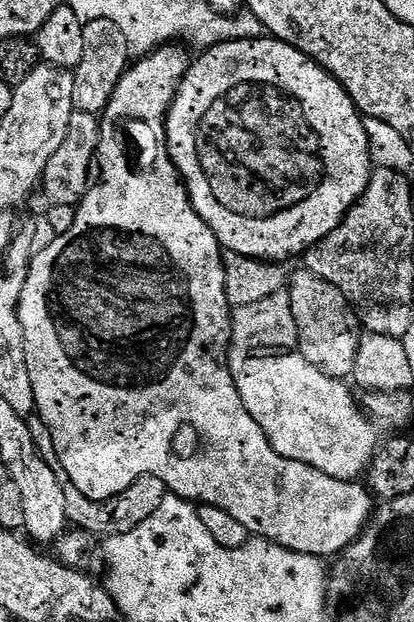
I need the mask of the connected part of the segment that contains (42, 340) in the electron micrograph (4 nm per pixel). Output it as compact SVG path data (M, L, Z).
M174 43L165 44L150 52L148 56L136 59L128 67L126 74L117 82L117 90L113 90L113 98L109 106L101 113L99 122L99 145L95 151L93 179L87 186L83 200L75 208L73 226L69 230L58 233L52 244L36 251L31 257L31 268L25 278L25 286L19 299L19 317L25 330L25 354L29 366L29 382L33 382L33 398L38 419L49 426L49 434L53 434L53 446L57 446L57 458L61 458L61 466L65 466L65 474L69 474L69 482L85 494L90 500L108 500L133 486L137 478L152 476L161 478L167 484L170 495L180 496L188 502L198 502L217 506L217 510L225 510L252 537L261 540L271 540L277 546L293 550L306 556L338 557L350 544L358 538L371 521L373 515L373 496L362 483L354 479L343 479L330 476L305 462L286 460L265 438L265 430L253 422L249 410L245 410L245 402L241 402L241 394L237 394L237 386L233 382L231 367L227 358L231 350L231 318L233 309L227 302L225 294L225 270L223 269L224 253L213 230L196 214L191 205L191 198L179 175L179 170L171 161L171 153L167 150L167 118L171 104L179 93L179 84L189 67L189 55L183 48L175 48Z

